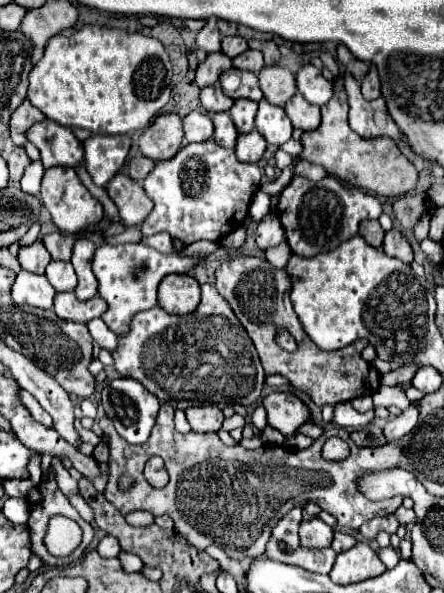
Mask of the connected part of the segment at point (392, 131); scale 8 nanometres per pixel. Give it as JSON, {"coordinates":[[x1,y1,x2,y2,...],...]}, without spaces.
{"coordinates":[[350,73,344,75,344,91,348,95,348,105,350,105,348,121,358,135,366,139,378,135,388,135,392,139,402,137,400,129,386,111,384,99,378,97,374,101,366,101,360,93,360,83]]}

